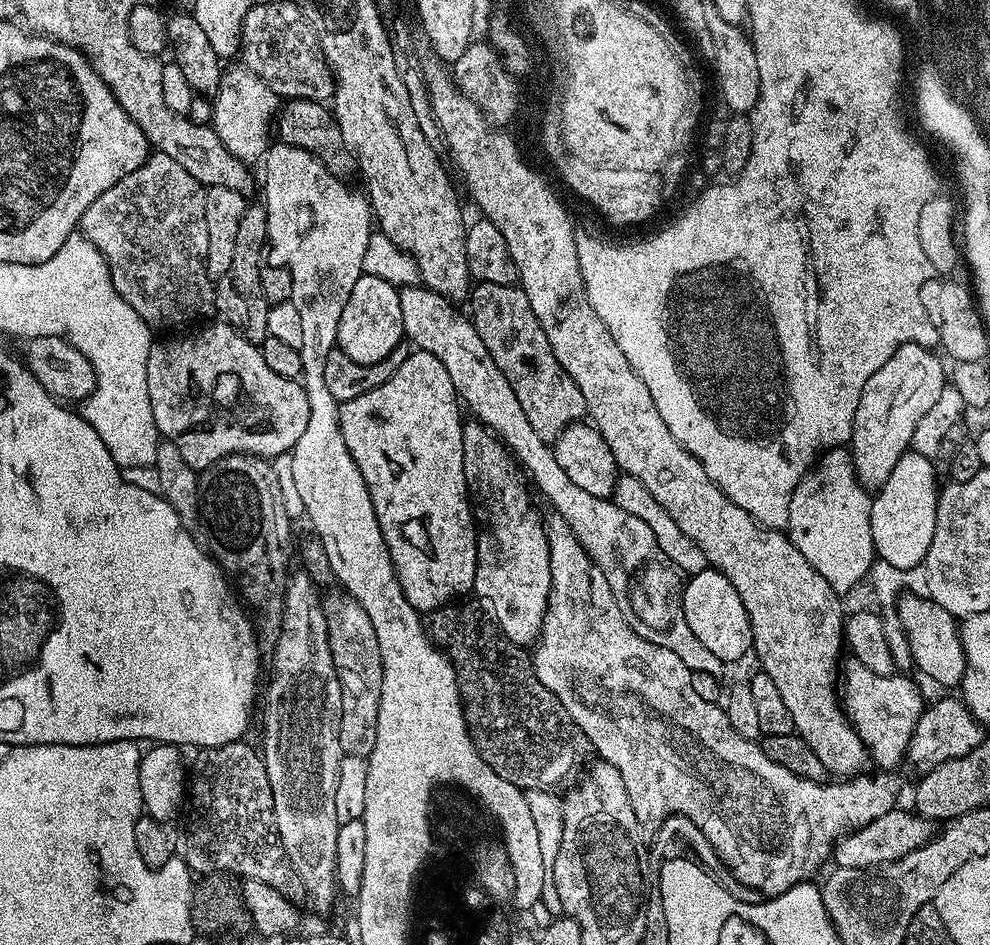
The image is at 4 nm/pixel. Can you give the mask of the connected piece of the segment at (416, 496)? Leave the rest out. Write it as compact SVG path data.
M414 350L378 390L343 401L339 410L346 450L350 450L366 482L366 490L370 490L370 502L374 502L382 538L390 550L402 594L410 606L427 614L463 597L460 596L463 592L471 593L476 573L476 522L464 473L462 434L465 421L460 420L462 408L454 382L450 382L450 374L446 374L446 366L442 366L434 354Z

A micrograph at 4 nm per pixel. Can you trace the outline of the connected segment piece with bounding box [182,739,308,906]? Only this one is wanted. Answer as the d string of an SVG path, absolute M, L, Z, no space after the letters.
M238 739L226 746L202 748L195 753L196 761L193 764L191 761L190 783L186 788L188 825L182 828L182 859L196 874L236 874L236 871L240 871L244 880L266 882L266 886L274 886L274 890L278 890L278 894L285 896L292 904L303 905L308 891L302 878L298 878L298 870L294 870L278 834L274 794L270 790L270 778L266 778L263 755L244 743L243 739Z

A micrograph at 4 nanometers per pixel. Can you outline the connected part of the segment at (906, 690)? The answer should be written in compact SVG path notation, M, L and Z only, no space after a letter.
M848 658L842 664L842 707L852 729L860 735L860 740L870 753L873 765L884 770L892 770L899 760L905 759L908 743L912 740L912 731L916 729L916 723L926 707L926 700L920 697L914 681L908 674L893 674L891 676L879 676L874 670L866 670L862 662Z

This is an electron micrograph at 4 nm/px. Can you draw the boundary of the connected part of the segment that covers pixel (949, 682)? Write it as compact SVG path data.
M911 594L905 595L895 605L894 611L908 639L915 671L918 670L922 675L929 676L934 683L941 684L944 690L952 690L952 687L955 689L961 683L964 672L969 668L963 642L960 640L961 625L957 617L942 610L942 606L938 606L938 602L934 602L928 596Z

